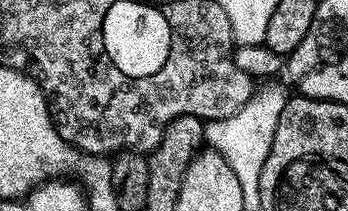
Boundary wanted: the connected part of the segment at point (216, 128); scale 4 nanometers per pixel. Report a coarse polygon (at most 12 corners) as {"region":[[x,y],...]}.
{"region":[[283,87],[257,88],[234,115],[204,126],[234,175],[262,175],[274,143]]}

